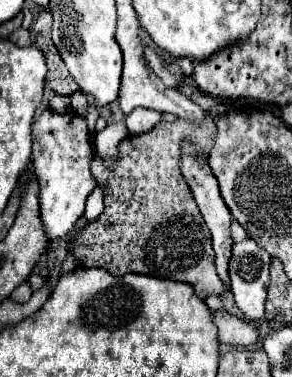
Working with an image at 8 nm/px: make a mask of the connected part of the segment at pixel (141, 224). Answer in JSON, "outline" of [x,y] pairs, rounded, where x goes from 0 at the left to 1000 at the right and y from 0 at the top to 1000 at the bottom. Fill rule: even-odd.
{"outline":[[[702,300],[688,326],[640,326],[634,316],[551,321],[503,353],[428,363],[387,443],[325,411],[312,454],[332,496],[353,501],[360,554],[332,581],[298,586],[236,650],[236,671],[271,703],[346,708],[394,735],[483,724],[627,745],[661,756],[688,793],[723,777],[757,782],[771,756],[736,724],[723,618],[688,581],[647,485],[620,464],[620,379],[647,374],[682,395],[682,411],[716,411],[736,363],[743,300]]]}

